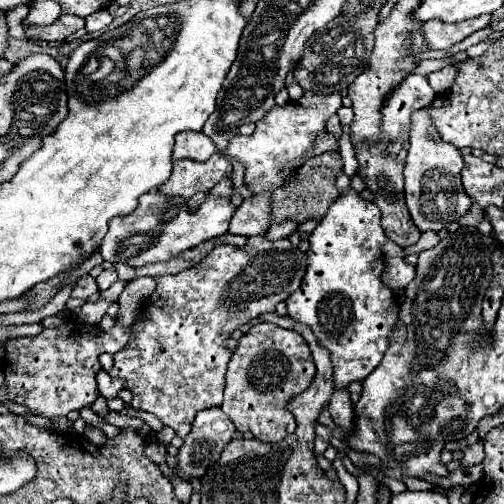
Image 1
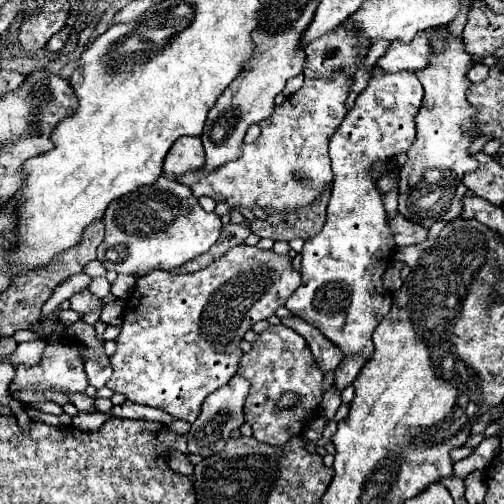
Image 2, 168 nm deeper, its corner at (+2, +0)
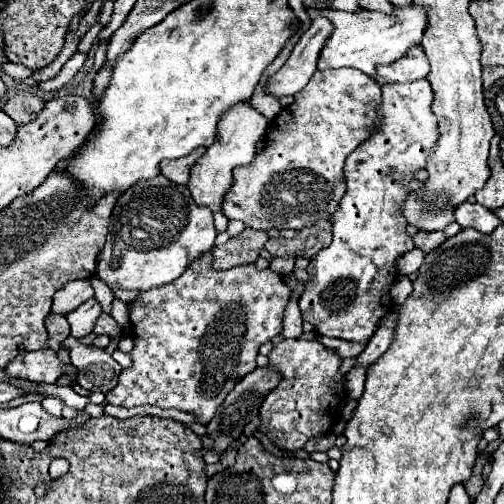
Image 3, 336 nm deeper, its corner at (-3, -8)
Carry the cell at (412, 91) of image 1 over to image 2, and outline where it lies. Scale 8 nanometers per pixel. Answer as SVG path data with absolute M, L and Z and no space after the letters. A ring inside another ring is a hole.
M402 70L394 74L378 74L372 76L366 90L356 98L354 106L348 110L344 122L336 130L330 140L330 160L334 170L334 184L328 202L328 218L324 228L304 242L302 250L302 284L286 302L286 308L308 322L310 326L320 328L320 332L336 342L342 348L344 356L364 354L372 356L372 332L380 324L380 320L390 312L392 296L382 286L382 274L390 264L394 250L394 232L388 224L388 216L384 212L384 194L376 186L372 166L382 160L392 160L398 154L406 154L416 138L414 116L422 104L422 84L412 70Z

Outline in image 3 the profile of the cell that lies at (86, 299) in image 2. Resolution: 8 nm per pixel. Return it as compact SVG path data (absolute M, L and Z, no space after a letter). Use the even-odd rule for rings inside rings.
M101 314L101 316L97 318L93 332L95 332L95 334L107 334L107 336L111 336L111 338L115 338L115 340L119 338L119 328L117 328L115 320L113 320L109 314Z

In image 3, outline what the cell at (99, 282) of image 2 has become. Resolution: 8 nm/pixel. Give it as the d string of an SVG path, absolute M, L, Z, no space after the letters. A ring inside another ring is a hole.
M89 298L83 302L77 310L67 314L67 320L71 324L71 336L73 338L83 338L93 332L93 322L101 314L101 304L95 298Z

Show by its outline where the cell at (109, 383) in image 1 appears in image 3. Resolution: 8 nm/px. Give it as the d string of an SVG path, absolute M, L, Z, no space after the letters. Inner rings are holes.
M69 336L63 346L71 352L71 364L77 368L77 382L89 392L109 392L117 386L121 366L105 348L93 348L81 344L77 338Z

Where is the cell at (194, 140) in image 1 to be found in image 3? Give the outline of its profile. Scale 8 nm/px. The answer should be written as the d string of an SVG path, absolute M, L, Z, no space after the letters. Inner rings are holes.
M197 148L191 154L177 158L177 160L163 160L161 162L161 174L165 178L169 178L175 184L187 184L189 176L191 176L191 168L193 164L205 154L205 148Z

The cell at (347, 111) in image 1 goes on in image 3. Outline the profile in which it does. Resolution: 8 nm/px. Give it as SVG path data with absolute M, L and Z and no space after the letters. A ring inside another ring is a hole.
M409 4L409 6L393 6L391 14L383 12L369 12L369 10L359 10L359 12L341 12L341 10L323 10L327 18L335 24L335 30L331 38L327 40L325 48L321 50L319 56L319 70L325 68L359 68L361 72L369 74L371 78L375 76L375 66L377 64L391 64L405 56L405 52L411 46L421 44L421 38L427 28L427 8Z

